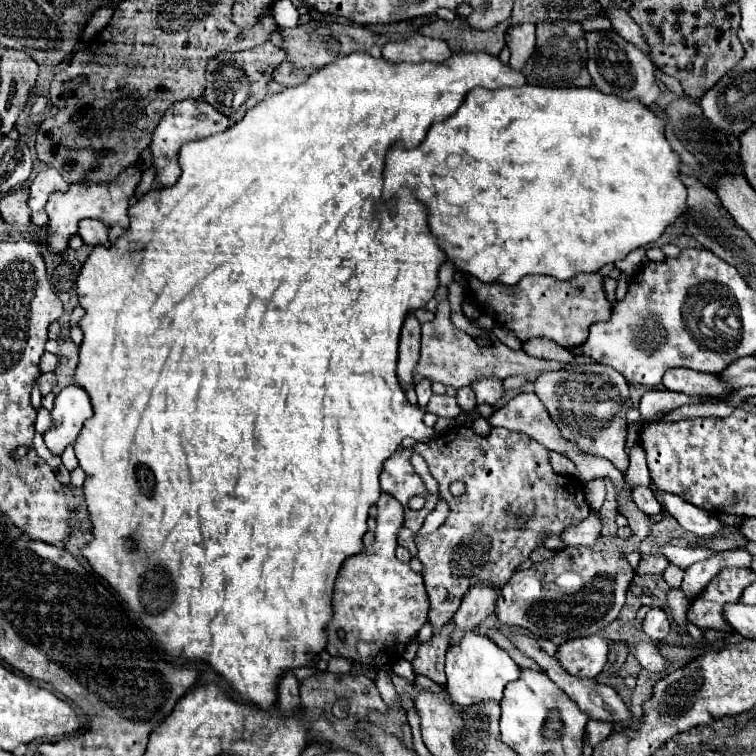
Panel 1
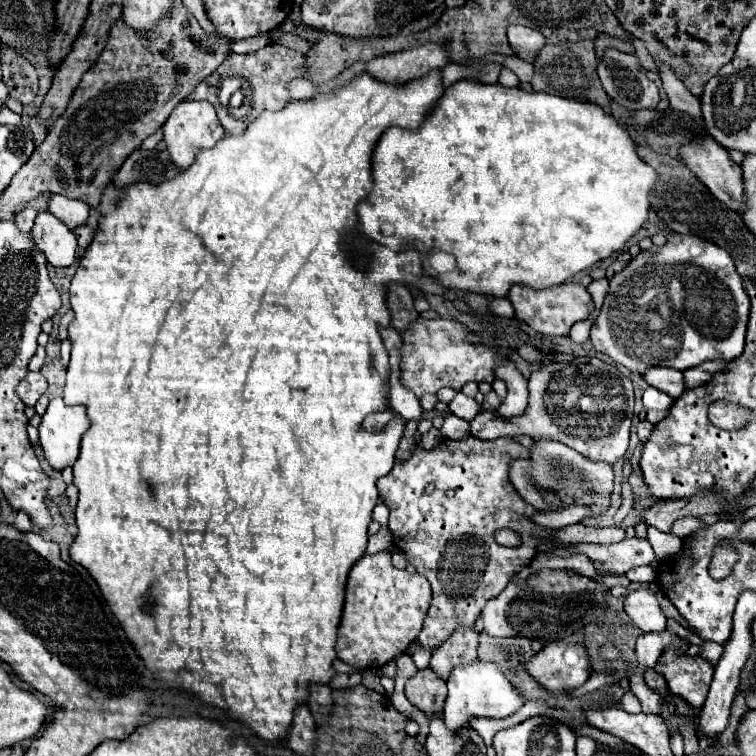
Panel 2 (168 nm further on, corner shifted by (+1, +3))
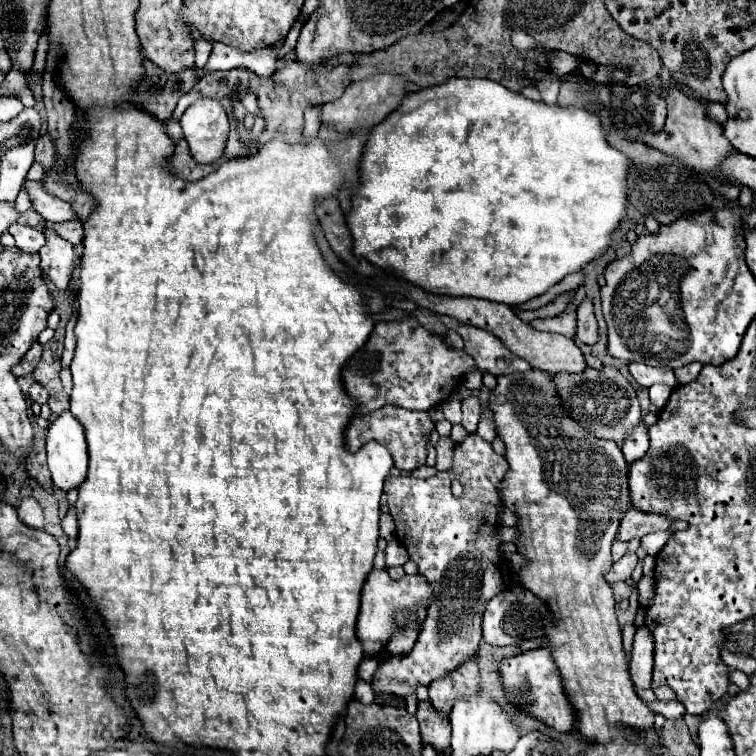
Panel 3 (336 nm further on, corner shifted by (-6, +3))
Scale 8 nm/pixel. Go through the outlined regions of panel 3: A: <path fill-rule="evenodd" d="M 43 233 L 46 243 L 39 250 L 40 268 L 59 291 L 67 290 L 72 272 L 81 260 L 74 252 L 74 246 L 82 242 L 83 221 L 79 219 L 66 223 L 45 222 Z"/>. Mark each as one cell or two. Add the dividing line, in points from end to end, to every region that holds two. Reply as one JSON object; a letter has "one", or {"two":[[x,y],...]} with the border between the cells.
{"A":{"two":[[45,227],[51,227],[73,246]]}}

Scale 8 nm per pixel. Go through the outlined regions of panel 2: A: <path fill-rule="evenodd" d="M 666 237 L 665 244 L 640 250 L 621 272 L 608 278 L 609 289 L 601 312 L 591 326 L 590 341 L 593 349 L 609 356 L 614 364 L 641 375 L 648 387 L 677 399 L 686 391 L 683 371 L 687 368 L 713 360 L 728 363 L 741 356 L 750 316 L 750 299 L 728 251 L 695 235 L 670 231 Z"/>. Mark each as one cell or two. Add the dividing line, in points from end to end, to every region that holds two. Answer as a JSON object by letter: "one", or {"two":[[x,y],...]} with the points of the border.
{"A":{"two":[[682,371],[674,367],[656,365],[649,367],[641,375]]}}

